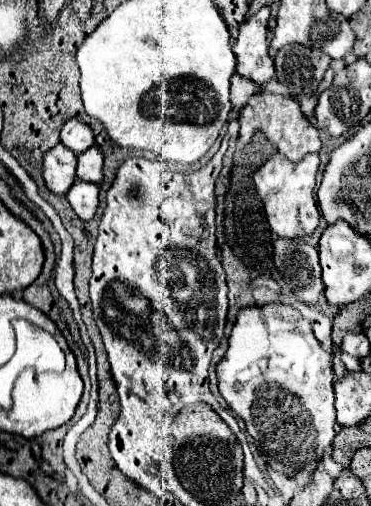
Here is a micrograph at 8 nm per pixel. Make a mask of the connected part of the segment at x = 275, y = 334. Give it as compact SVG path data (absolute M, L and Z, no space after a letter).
M282 303L240 309L228 343L230 345L226 355L216 365L218 387L224 401L236 415L244 419L248 435L254 439L254 445L274 471L280 471L288 477L296 475L302 469L314 471L336 435L332 353L322 349L310 329L310 323L304 321L296 309Z

